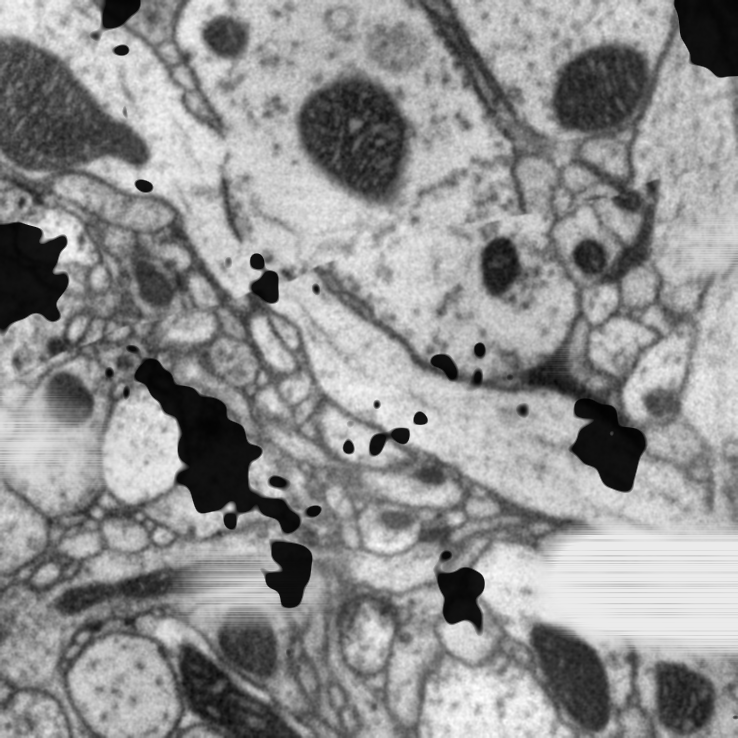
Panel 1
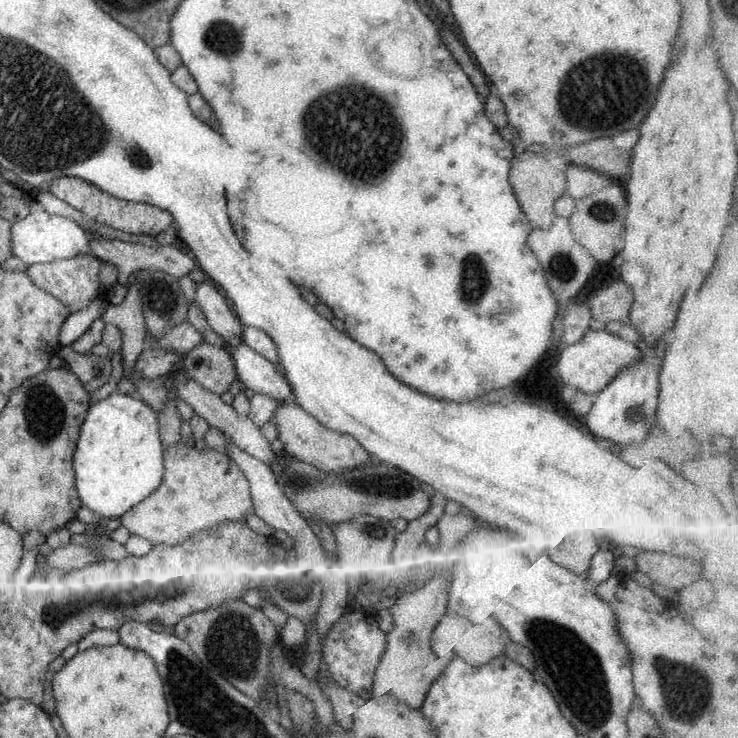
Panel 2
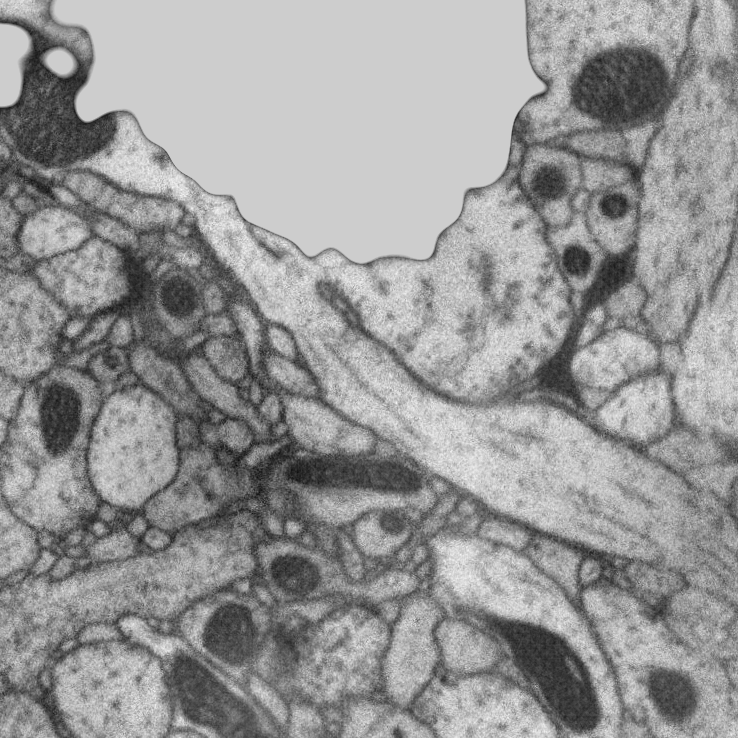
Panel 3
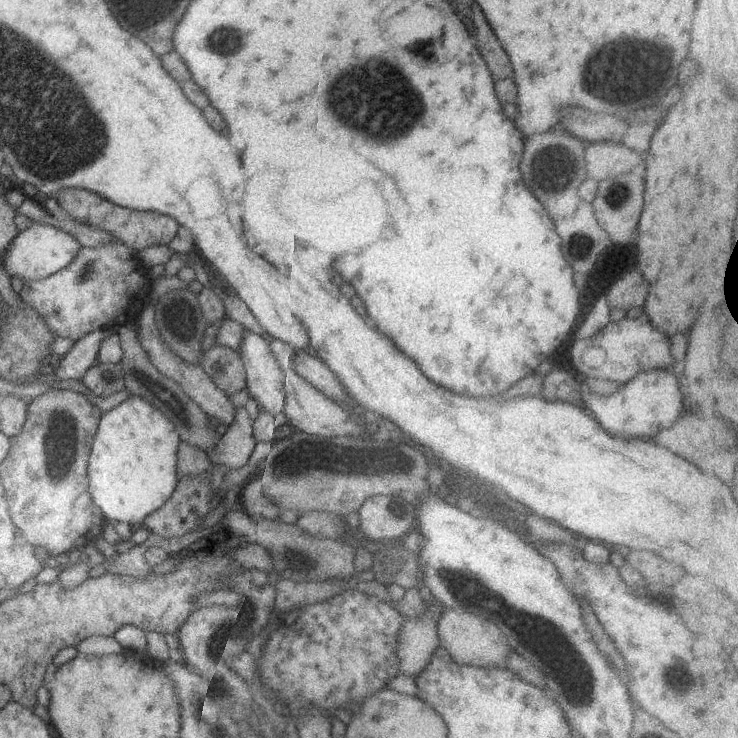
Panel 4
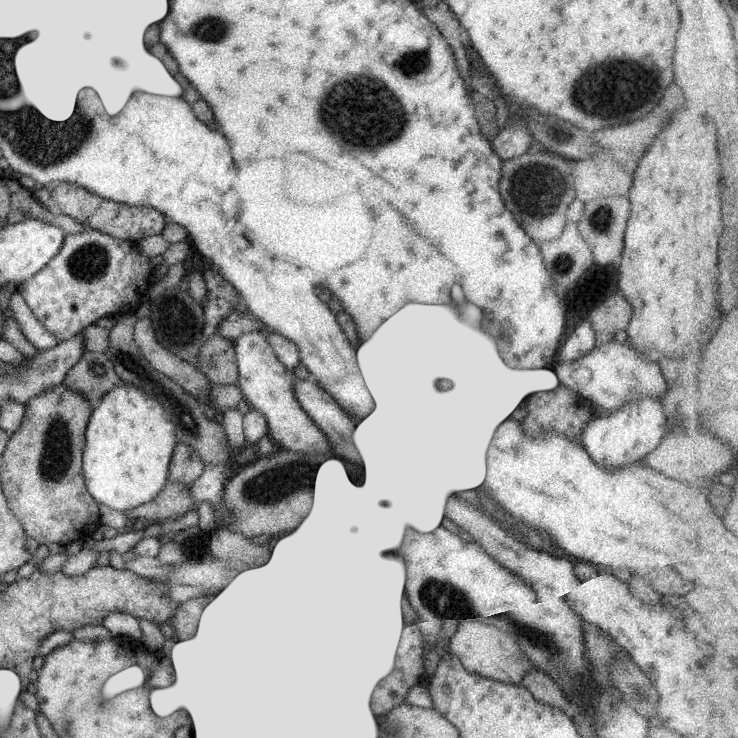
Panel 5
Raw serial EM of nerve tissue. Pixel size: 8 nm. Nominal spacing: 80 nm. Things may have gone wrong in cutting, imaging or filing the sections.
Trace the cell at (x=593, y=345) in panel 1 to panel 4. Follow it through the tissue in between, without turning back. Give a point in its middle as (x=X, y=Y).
(x=621, y=349)

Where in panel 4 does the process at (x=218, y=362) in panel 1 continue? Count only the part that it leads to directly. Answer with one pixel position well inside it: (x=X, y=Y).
(x=223, y=365)

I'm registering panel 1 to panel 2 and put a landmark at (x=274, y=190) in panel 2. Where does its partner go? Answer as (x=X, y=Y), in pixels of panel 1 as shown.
(x=275, y=187)

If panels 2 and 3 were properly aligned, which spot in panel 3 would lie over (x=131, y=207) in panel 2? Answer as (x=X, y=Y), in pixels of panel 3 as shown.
(x=145, y=200)

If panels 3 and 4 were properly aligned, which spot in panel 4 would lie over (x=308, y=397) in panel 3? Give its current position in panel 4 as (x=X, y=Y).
(x=311, y=383)

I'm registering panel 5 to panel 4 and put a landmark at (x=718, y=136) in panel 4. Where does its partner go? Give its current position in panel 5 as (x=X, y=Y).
(x=702, y=155)

